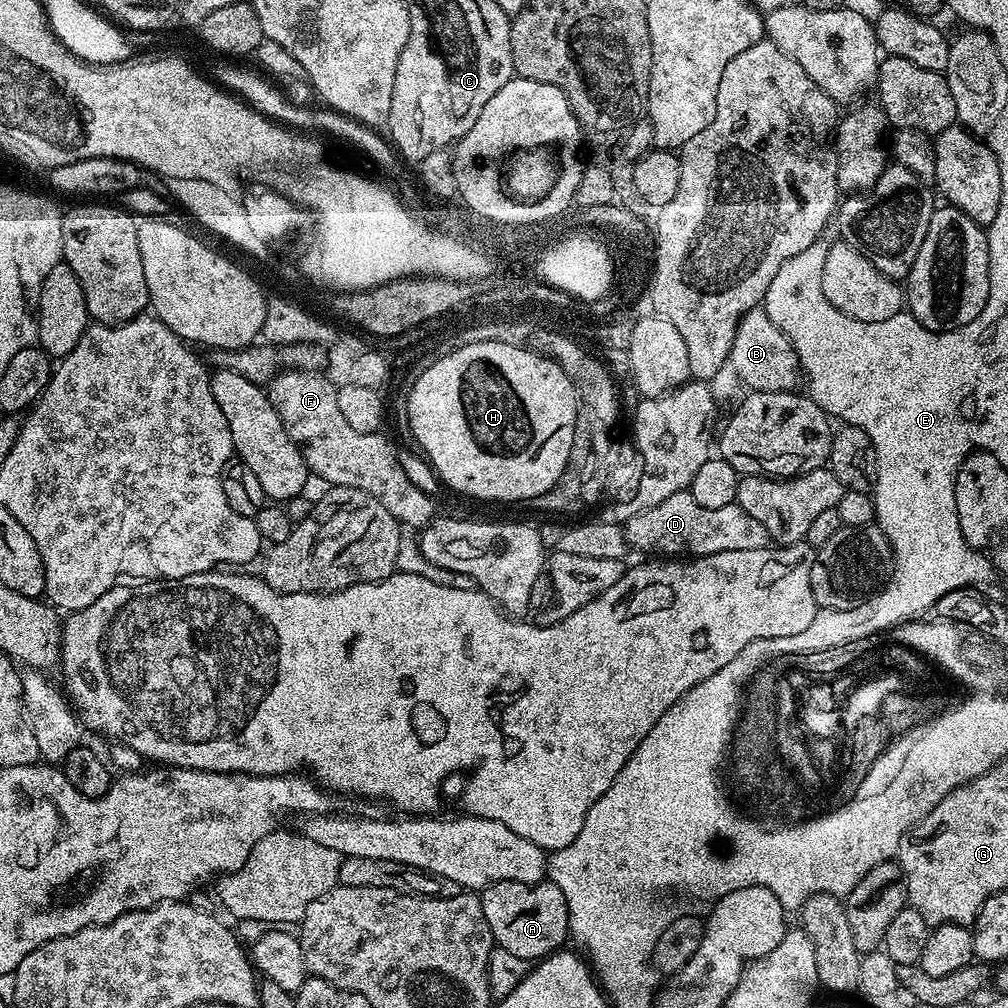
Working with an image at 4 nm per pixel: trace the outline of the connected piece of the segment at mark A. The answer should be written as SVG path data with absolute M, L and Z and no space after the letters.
M494 882L479 893L486 926L490 926L495 947L529 962L539 962L553 952L559 952L569 943L568 907L562 890L551 882Z

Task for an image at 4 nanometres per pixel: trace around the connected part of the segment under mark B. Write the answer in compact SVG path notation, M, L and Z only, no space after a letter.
M760 306L751 308L741 318L738 330L734 334L732 352L728 355L728 364L736 371L737 378L745 384L745 389L753 392L790 392L797 387L796 383L799 380L801 383L802 380L800 359L796 357L794 346L786 338L786 334L782 334L782 330L778 330L778 326L774 326L774 322L770 322L770 318Z

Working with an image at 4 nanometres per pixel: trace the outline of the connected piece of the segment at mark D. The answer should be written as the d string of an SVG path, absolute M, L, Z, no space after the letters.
M688 490L670 494L666 502L658 502L658 506L650 506L650 510L634 514L634 518L623 525L623 530L633 549L657 552L660 558L695 558L726 550L762 550L770 544L766 526L750 518L750 514L746 514L746 510L742 510L739 504L718 506L718 510L710 510L706 506L698 506Z

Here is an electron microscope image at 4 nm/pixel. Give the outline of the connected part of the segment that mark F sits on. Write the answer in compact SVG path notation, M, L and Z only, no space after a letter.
M284 370L267 385L268 400L276 407L290 438L298 446L313 477L321 476L325 485L344 484L348 488L366 490L405 529L423 530L437 515L432 500L408 477L400 465L390 441L380 432L358 434L342 415L336 397L337 385L331 384L319 371Z

